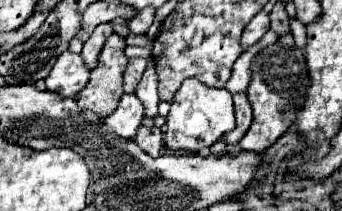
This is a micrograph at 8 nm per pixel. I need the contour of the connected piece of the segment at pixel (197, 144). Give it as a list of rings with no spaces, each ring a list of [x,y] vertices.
[[[188,78],[178,88],[172,108],[166,116],[166,134],[164,142],[170,150],[190,150],[200,152],[204,148],[210,148],[224,132],[234,128],[234,106],[232,106],[232,94],[226,88],[208,88],[206,84],[198,82],[196,78]]]

